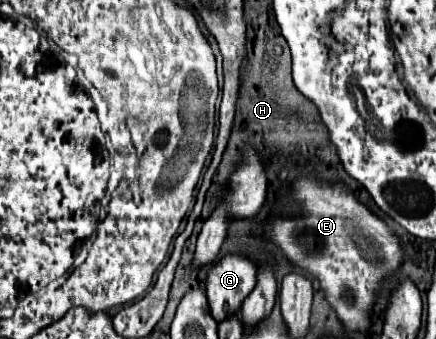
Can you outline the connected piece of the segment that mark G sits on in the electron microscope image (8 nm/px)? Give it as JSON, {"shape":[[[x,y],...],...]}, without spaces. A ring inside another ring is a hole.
{"shape":[[[226,254],[212,264],[206,276],[206,296],[214,320],[222,322],[226,314],[234,314],[234,310],[240,308],[242,298],[254,288],[254,282],[256,264],[244,254]]]}

